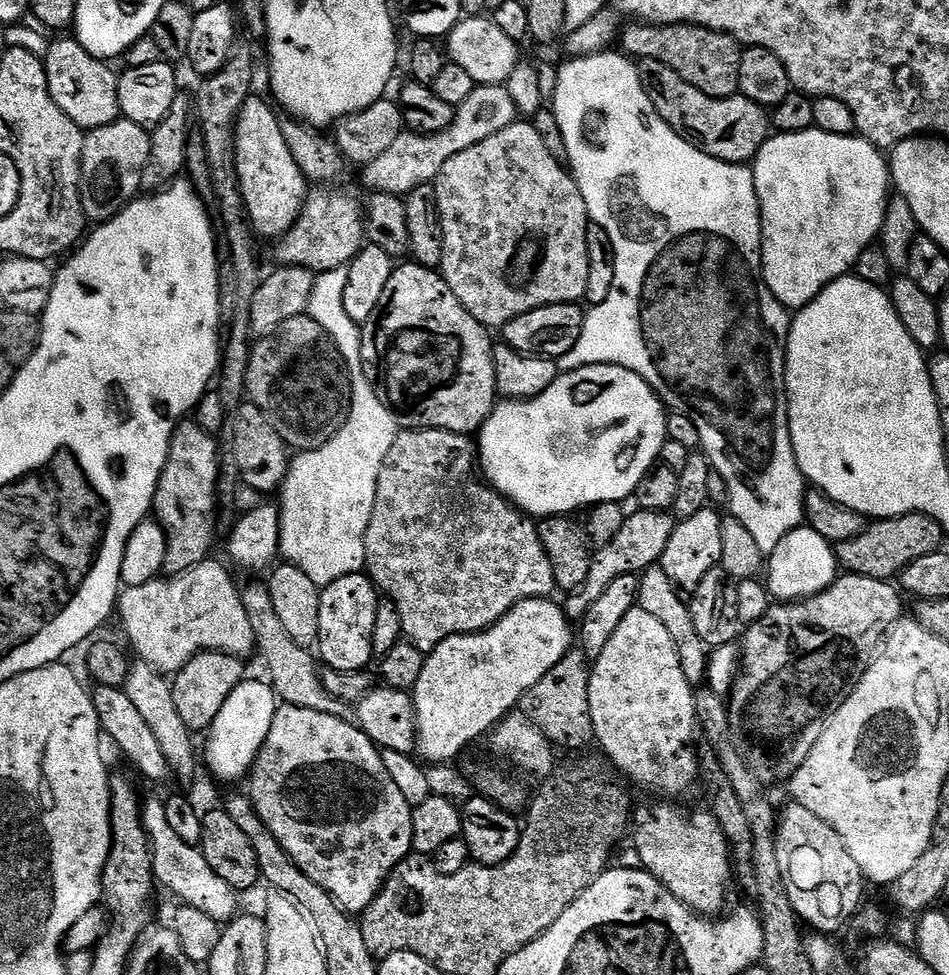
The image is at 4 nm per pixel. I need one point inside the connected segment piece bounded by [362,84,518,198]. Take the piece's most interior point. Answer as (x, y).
(412, 160)

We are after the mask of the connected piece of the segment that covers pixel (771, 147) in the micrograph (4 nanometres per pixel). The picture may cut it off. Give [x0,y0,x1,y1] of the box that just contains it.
[751,126,890,309]

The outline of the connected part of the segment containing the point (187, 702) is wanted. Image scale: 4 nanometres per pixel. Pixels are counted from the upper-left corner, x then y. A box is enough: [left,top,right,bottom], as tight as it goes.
[171,652,246,733]

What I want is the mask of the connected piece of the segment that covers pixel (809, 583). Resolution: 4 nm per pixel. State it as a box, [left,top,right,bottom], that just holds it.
[766,530,838,602]

